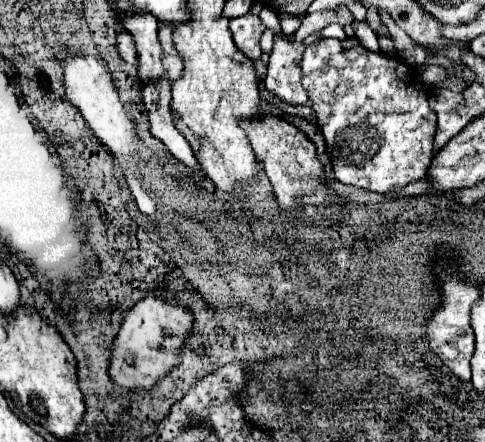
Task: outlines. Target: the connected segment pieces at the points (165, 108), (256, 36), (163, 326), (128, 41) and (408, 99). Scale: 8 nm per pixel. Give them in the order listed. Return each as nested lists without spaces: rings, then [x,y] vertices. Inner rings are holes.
[[[160,78],[150,84],[140,82],[140,92],[142,104],[146,106],[148,112],[150,132],[166,144],[166,148],[172,152],[174,158],[178,158],[192,170],[200,170],[194,150],[190,148],[184,134],[174,126],[174,116],[170,110],[170,82],[166,78]]]
[[[246,14],[246,16],[230,20],[230,32],[234,36],[234,42],[236,42],[238,50],[242,50],[244,56],[248,56],[250,60],[260,58],[260,54],[262,54],[260,36],[264,30],[266,30],[266,26],[260,22],[260,18],[256,14]]]
[[[146,296],[136,302],[124,316],[122,326],[112,342],[110,366],[108,374],[110,380],[118,386],[136,390],[152,390],[164,376],[176,368],[182,358],[182,350],[186,346],[188,336],[192,334],[194,314],[186,306],[180,306],[176,300],[162,300],[154,296]]]
[[[120,32],[118,34],[116,48],[118,48],[118,54],[122,56],[124,62],[128,62],[128,64],[136,64],[138,62],[138,52],[136,52],[134,40],[132,40],[132,36],[128,36],[128,32]]]
[[[346,38],[344,42],[340,40],[322,40],[316,44],[306,46],[304,58],[302,58],[302,86],[306,88],[310,102],[312,102],[312,110],[316,112],[316,120],[320,124],[320,130],[324,134],[326,140],[326,154],[330,156],[332,168],[334,168],[334,176],[338,182],[342,184],[350,184],[368,192],[378,192],[384,194],[386,190],[394,188],[394,186],[406,186],[410,182],[422,180],[426,176],[426,170],[430,166],[432,160],[432,146],[434,146],[434,134],[436,134],[436,114],[430,110],[428,105],[428,94],[422,86],[422,82],[418,80],[418,76],[414,76],[414,70],[408,68],[404,62],[400,62],[400,58],[396,56],[384,56],[380,52],[370,52],[364,46],[360,46],[354,38]]]

